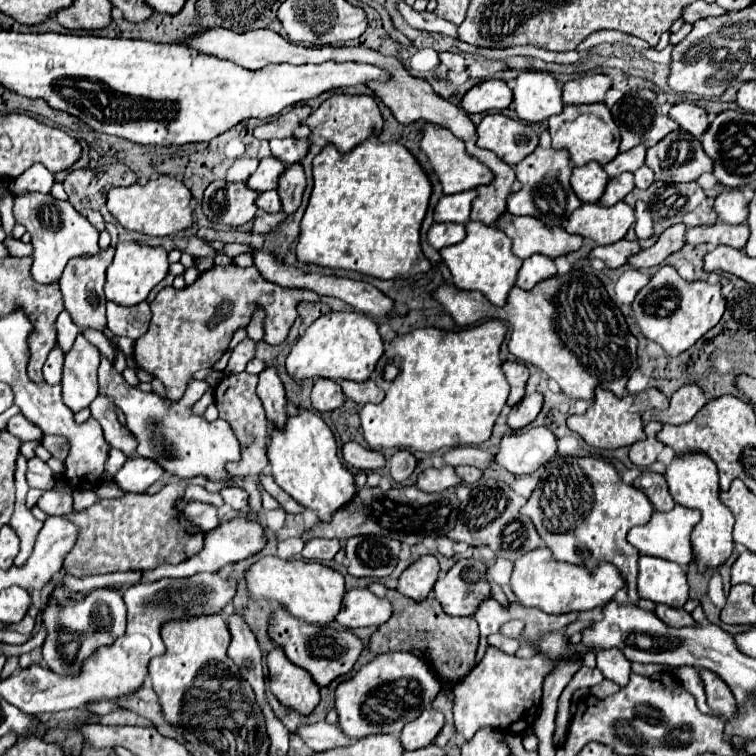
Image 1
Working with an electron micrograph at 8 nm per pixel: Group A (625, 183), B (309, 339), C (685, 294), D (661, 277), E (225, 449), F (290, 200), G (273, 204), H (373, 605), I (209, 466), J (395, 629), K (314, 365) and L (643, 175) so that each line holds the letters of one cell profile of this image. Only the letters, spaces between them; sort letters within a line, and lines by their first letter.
A
B K
C D
E I
F
G
H
J
L

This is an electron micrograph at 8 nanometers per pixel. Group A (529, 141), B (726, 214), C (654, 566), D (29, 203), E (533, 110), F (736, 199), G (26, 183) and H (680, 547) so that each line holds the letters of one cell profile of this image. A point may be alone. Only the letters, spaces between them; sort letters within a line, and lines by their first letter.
A
B F
C
D
E
G
H

